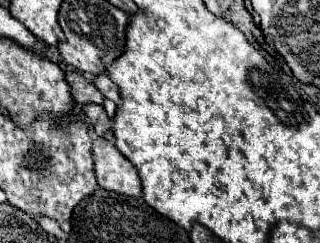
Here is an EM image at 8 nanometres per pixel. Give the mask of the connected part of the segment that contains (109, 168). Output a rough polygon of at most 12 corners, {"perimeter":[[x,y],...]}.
{"perimeter":[[109,139],[93,141],[99,187],[141,197],[137,169]]}

